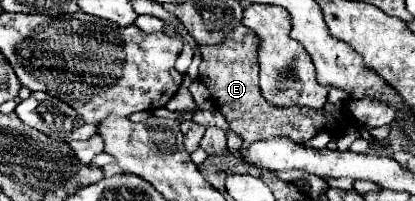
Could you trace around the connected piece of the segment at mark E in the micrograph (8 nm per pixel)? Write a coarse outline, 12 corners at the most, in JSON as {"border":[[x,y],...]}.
{"border":[[242,24],[200,80],[244,142],[334,134],[344,112],[272,108],[258,88],[258,36]]}

